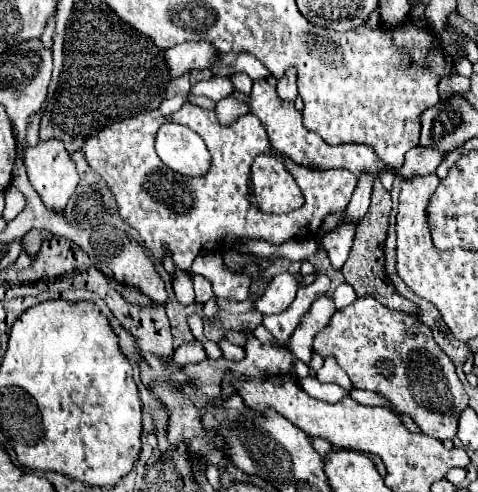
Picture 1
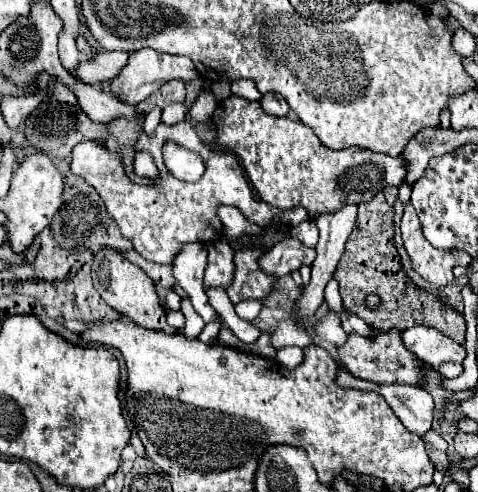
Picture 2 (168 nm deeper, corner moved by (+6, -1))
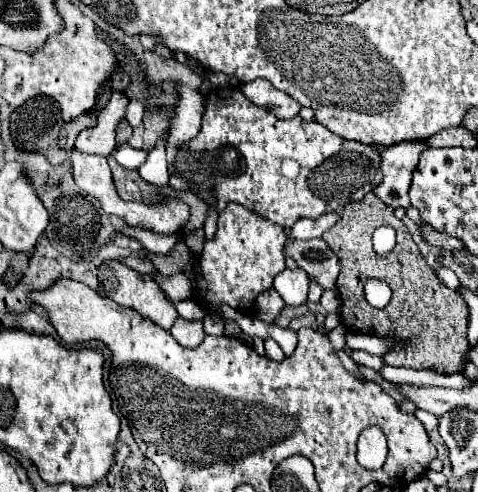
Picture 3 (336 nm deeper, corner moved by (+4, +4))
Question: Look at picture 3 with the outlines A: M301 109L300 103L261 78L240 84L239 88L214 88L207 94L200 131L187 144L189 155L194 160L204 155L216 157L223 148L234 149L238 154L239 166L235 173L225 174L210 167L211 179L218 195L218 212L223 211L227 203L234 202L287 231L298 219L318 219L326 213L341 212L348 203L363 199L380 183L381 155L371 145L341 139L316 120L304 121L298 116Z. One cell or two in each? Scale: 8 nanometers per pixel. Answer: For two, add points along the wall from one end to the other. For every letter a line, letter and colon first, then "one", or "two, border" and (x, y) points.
A: two, border (239, 87), (255, 104), (268, 108), (279, 117), (291, 118), (297, 116)

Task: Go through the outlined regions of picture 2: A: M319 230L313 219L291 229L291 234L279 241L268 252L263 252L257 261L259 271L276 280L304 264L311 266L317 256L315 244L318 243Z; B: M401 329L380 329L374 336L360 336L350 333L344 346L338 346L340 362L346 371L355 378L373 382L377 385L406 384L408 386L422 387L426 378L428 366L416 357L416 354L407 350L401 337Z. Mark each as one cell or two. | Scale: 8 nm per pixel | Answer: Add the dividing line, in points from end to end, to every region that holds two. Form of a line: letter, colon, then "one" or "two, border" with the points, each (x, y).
A: two, border (290, 234), (297, 237), (304, 244), (314, 247)
B: one

